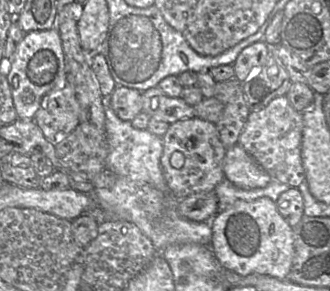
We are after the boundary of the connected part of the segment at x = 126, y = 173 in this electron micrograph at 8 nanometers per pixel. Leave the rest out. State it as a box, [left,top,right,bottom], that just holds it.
[85,97,211,254]

